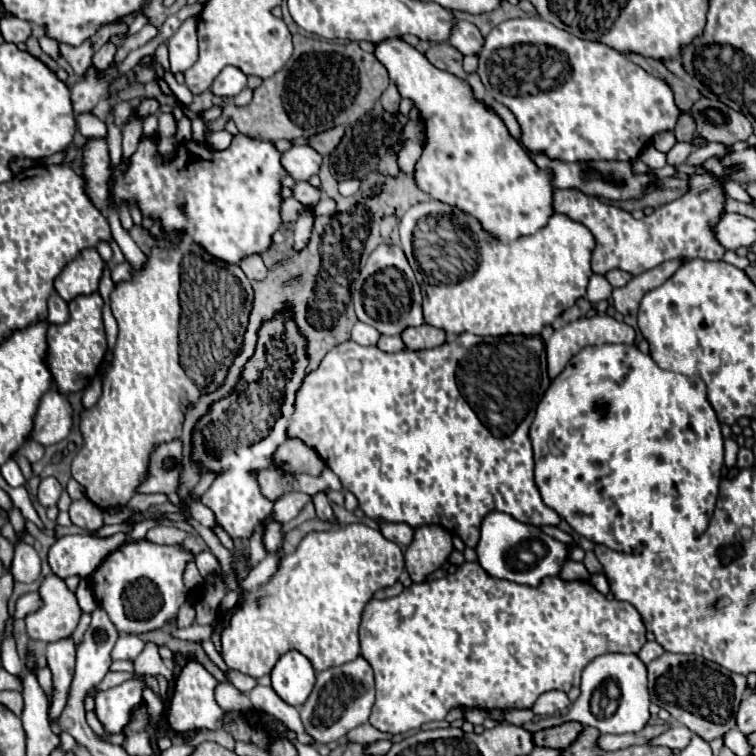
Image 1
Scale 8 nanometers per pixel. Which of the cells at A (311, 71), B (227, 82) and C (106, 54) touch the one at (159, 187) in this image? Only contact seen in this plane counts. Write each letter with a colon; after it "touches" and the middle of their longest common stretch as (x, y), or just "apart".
A: touches (256, 139)
B: apart
C: apart

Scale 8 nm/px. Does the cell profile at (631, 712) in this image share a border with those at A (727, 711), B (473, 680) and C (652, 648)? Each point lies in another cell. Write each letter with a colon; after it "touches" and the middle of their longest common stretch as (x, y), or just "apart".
A: touches (647, 684)
B: touches (602, 655)
C: touches (641, 660)

